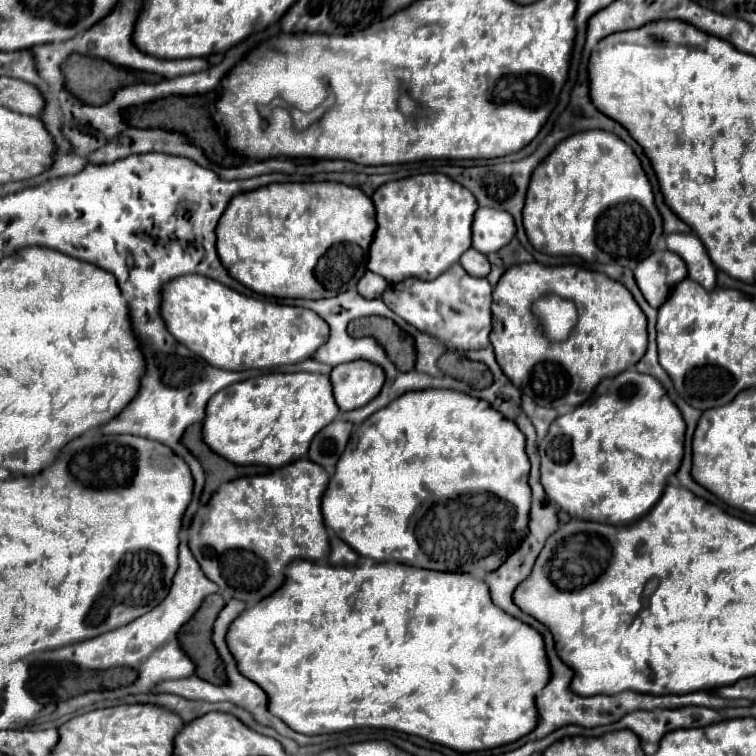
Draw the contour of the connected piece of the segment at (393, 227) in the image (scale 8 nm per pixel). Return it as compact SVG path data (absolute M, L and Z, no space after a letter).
M420 173L390 181L372 195L376 207L376 233L370 245L368 271L382 275L388 283L408 277L436 279L472 245L472 219L478 203L474 195L442 173Z

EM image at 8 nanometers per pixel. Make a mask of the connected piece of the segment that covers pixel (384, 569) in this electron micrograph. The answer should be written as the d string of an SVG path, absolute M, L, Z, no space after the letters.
M294 559L286 567L280 591L268 595L268 599L262 599L250 609L246 607L230 623L230 629L226 633L226 643L232 657L236 659L238 671L256 685L260 685L268 695L270 713L282 719L288 727L292 727L298 733L320 735L320 733L346 731L354 727L382 727L382 729L394 729L418 735L432 743L440 743L462 753L482 751L512 743L522 735L526 735L532 727L536 727L534 697L540 693L540 689L544 689L550 677L540 633L530 625L514 619L512 615L500 611L500 607L492 603L488 585L482 579L464 573L438 573L428 569L416 569L410 565L400 565L396 561L334 567L328 563Z

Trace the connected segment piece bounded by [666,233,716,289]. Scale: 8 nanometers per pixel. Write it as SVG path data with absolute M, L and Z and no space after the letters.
M672 233L666 237L666 247L682 257L688 267L688 279L700 283L704 289L716 287L716 267L712 265L706 247L694 233Z

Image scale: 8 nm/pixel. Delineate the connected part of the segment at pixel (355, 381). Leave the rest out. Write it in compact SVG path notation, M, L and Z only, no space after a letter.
M350 361L340 363L330 373L334 401L344 411L354 411L368 401L374 399L376 393L380 393L380 387L384 385L384 371L370 361Z

